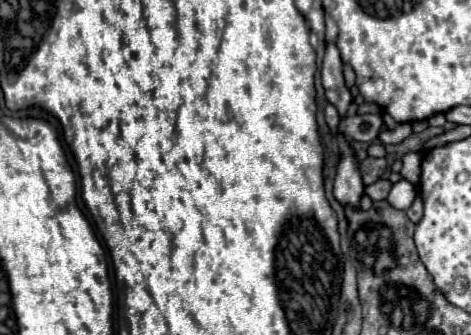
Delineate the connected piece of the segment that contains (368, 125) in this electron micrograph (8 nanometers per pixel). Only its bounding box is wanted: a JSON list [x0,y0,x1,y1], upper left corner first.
[339,115,383,143]

